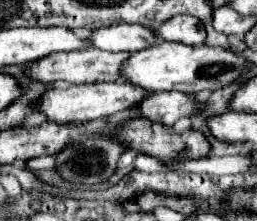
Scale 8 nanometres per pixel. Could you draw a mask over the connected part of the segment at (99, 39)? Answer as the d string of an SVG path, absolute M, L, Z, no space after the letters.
M117 24L93 30L89 44L107 52L137 52L155 44L155 32L139 24Z

